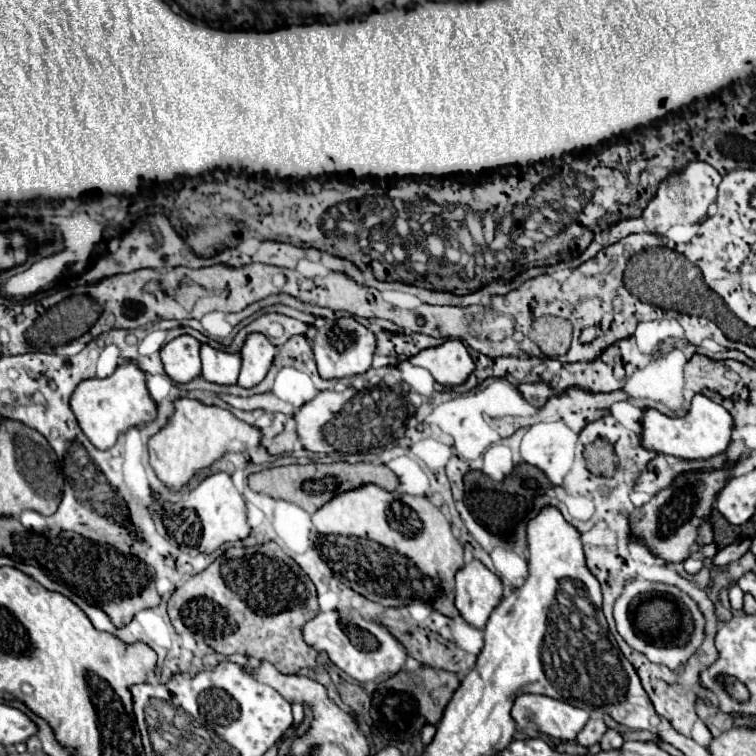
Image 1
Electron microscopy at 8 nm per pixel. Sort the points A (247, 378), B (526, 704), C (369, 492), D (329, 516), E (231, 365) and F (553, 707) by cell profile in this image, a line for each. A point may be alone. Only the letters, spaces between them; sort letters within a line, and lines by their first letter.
A
B F
C D
E

